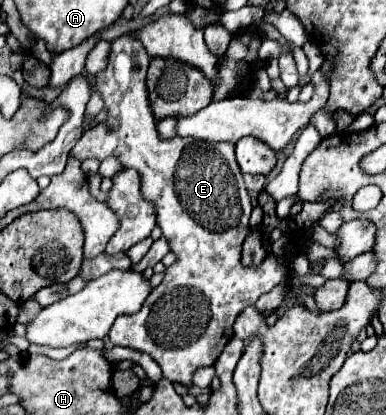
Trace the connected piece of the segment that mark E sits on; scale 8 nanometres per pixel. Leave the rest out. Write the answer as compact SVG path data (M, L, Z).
M125 35L111 41L107 67L95 75L95 91L101 93L105 101L103 109L107 111L107 119L85 131L77 141L77 145L71 149L71 155L77 157L79 161L85 159L103 161L105 157L117 157L125 169L137 169L143 181L141 195L143 199L151 199L149 203L155 205L157 225L161 227L163 237L169 241L171 251L177 255L177 261L171 267L167 267L161 285L151 291L151 295L145 299L143 307L137 313L121 315L113 323L109 331L109 339L115 345L149 353L159 363L163 377L167 377L173 383L191 387L195 371L201 367L211 367L221 355L225 343L229 343L229 339L233 337L235 317L247 305L255 305L255 301L263 293L269 293L277 283L281 283L281 279L289 271L289 265L285 257L275 257L275 255L269 255L265 263L261 263L259 267L241 265L241 243L247 237L247 227L249 227L247 223L253 205L245 189L239 165L235 161L235 145L179 136L170 140L161 139L155 125L155 117L149 111L149 99L145 87L147 67L149 67L149 55L137 39Z

